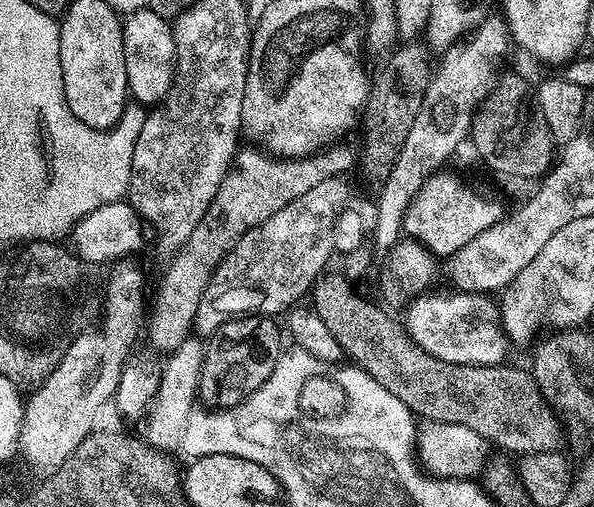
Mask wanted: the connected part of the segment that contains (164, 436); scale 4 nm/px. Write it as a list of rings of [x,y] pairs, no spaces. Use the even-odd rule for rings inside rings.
[[[197,337],[184,339],[177,350],[168,356],[169,359],[163,364],[161,372],[161,384],[158,393],[153,399],[147,412],[149,421],[149,446],[156,448],[162,453],[173,453],[177,447],[180,448],[185,442],[185,430],[190,419],[195,414],[193,402],[198,402],[198,383],[201,379],[201,367],[204,365],[206,348],[201,345],[202,340]]]

